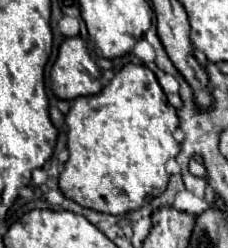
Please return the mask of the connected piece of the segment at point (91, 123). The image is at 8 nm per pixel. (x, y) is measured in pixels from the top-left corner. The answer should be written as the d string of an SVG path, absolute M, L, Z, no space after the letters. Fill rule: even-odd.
M125 64L99 94L75 98L65 116L65 124L69 128L67 148L71 154L59 176L59 188L65 198L97 212L127 214L129 210L141 208L145 198L155 198L165 192L169 182L165 164L179 154L179 144L173 138L179 120L177 110L167 102L163 88L147 66Z

